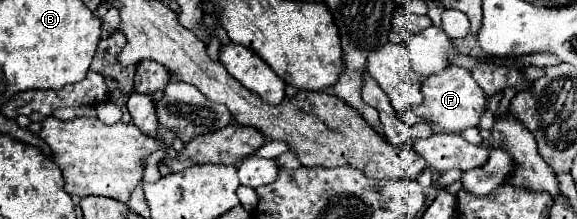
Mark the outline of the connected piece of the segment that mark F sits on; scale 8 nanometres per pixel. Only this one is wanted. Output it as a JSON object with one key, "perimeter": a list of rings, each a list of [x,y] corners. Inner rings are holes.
{"perimeter":[[[451,67],[451,71],[443,71],[443,75],[431,75],[431,79],[423,81],[421,91],[425,95],[423,107],[415,107],[413,111],[419,111],[419,115],[423,115],[425,121],[437,125],[441,131],[461,133],[467,127],[477,127],[481,115],[485,113],[487,95],[475,83],[471,71],[463,67]]]}

